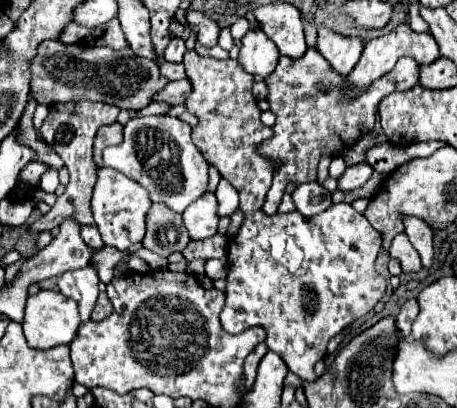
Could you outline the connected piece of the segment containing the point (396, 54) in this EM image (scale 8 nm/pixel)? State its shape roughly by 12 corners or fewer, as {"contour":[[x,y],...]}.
{"contour":[[406,22],[366,42],[344,88],[368,88],[402,56],[440,58],[432,34]]}

